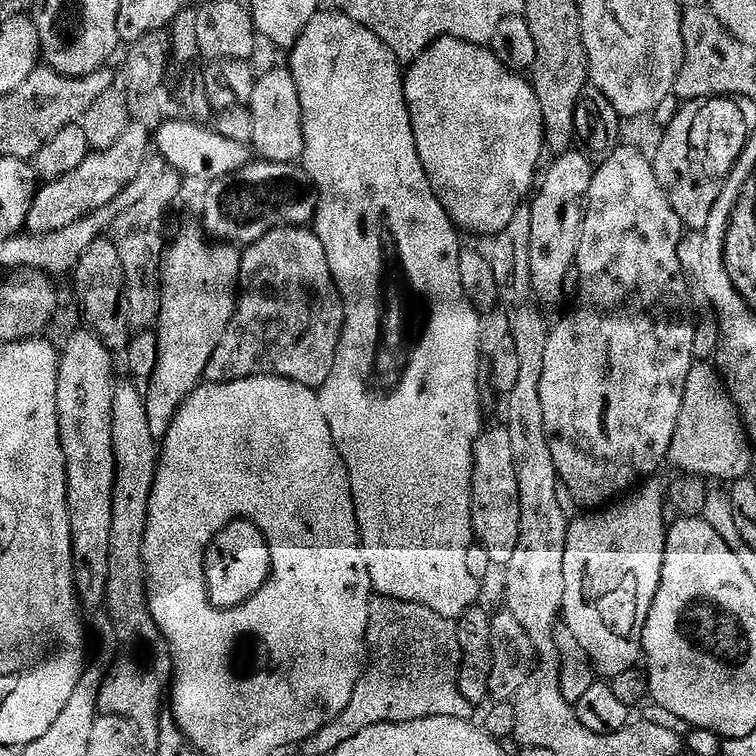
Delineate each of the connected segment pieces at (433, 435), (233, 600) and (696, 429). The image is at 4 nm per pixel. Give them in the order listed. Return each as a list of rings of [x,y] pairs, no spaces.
[[[335,10],[317,11],[316,17],[306,26],[306,30],[298,38],[298,42],[290,49],[290,67],[294,74],[294,82],[298,86],[298,98],[302,102],[302,134],[304,135],[304,155],[302,167],[314,182],[320,201],[316,207],[314,231],[326,250],[326,258],[330,262],[332,277],[336,279],[336,289],[344,288],[344,276],[364,276],[364,272],[376,272],[380,268],[380,212],[388,212],[388,220],[392,220],[392,232],[396,232],[396,240],[400,240],[400,252],[404,252],[404,260],[408,260],[408,272],[412,272],[412,280],[416,280],[416,288],[432,300],[432,328],[428,328],[428,340],[424,340],[424,348],[420,348],[420,356],[416,356],[416,364],[412,364],[412,372],[408,372],[408,380],[404,380],[404,388],[392,396],[392,400],[376,400],[376,396],[368,396],[368,388],[364,384],[352,384],[344,372],[364,372],[364,364],[344,364],[344,352],[336,351],[334,370],[330,370],[330,378],[318,390],[322,402],[322,414],[326,414],[326,422],[330,426],[330,434],[336,443],[338,454],[348,471],[350,490],[354,498],[354,510],[360,527],[360,546],[366,558],[365,570],[370,574],[373,589],[381,596],[398,598],[406,602],[418,602],[422,606],[430,606],[434,614],[442,614],[442,618],[453,622],[463,616],[467,608],[477,607],[480,596],[480,584],[474,573],[468,569],[468,547],[473,547],[472,535],[472,463],[474,462],[474,442],[482,431],[480,424],[480,317],[481,313],[467,297],[459,278],[459,258],[462,251],[461,233],[446,214],[439,196],[432,188],[430,178],[422,166],[422,158],[418,158],[418,150],[414,142],[414,126],[410,122],[410,110],[404,97],[405,69],[402,61],[395,56],[366,26],[354,22],[346,14]]]
[[[249,520],[227,524],[204,552],[204,581],[215,608],[232,608],[254,595],[269,576],[270,554],[265,536]]]
[[[694,362],[690,366],[690,374],[686,374],[686,394],[682,394],[682,414],[678,414],[678,426],[674,430],[674,438],[670,442],[666,460],[669,465],[672,463],[674,467],[680,468],[676,470],[681,473],[707,478],[709,481],[731,482],[747,477],[751,473],[748,471],[752,468],[754,444],[748,439],[744,418],[733,402],[732,395],[728,393],[728,387],[724,385],[719,371],[711,363],[708,364]]]

